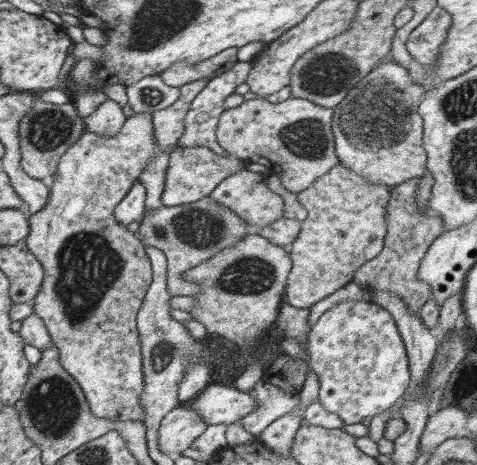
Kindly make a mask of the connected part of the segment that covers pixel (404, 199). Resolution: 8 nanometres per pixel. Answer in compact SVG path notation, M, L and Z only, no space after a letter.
M421 177L407 180L391 189L386 214L387 233L383 249L378 256L360 266L353 278L360 288L368 291L378 289L397 294L413 314L419 314L419 310L433 296L431 288L422 282L417 274L425 252L432 242L445 231L442 217L433 213L429 208L417 206L416 194L421 183L420 179Z

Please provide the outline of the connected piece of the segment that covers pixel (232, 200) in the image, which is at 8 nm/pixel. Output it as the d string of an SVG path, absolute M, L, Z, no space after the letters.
M247 168L240 172L235 172L232 176L226 177L210 194L216 202L228 207L236 216L246 221L254 231L259 231L264 227L283 218L284 203L283 198L272 192L267 185L267 175L248 171Z

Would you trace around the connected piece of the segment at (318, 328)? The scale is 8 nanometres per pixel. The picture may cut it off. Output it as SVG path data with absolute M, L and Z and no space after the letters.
M342 301L331 307L328 311L325 311L318 321L309 330L309 342L307 343L307 350L309 352L308 359L310 361L310 368L312 368L313 374L319 382L319 395L318 400L324 410L332 412L332 414L338 414L340 419L344 421L346 425L362 423L366 418L373 419L374 416L384 412L395 406L396 401L405 394L406 389L409 387L411 374L409 371L409 360L405 349L403 338L400 336L397 324L393 319L393 316L381 305L370 301Z

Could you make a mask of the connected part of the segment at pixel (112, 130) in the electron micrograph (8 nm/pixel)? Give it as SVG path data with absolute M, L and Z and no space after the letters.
M107 99L83 119L86 131L102 136L114 136L123 127L127 117L122 113L122 107L118 103Z

